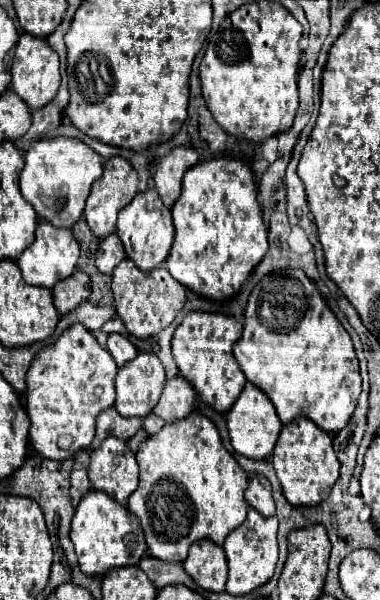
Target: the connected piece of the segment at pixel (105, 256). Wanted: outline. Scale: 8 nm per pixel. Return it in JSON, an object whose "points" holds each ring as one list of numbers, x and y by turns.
{"points":[[112,233,100,241,100,247,96,253,96,267,100,273,110,275,124,257,126,257,126,253,122,247,122,241,118,239,116,233]]}

